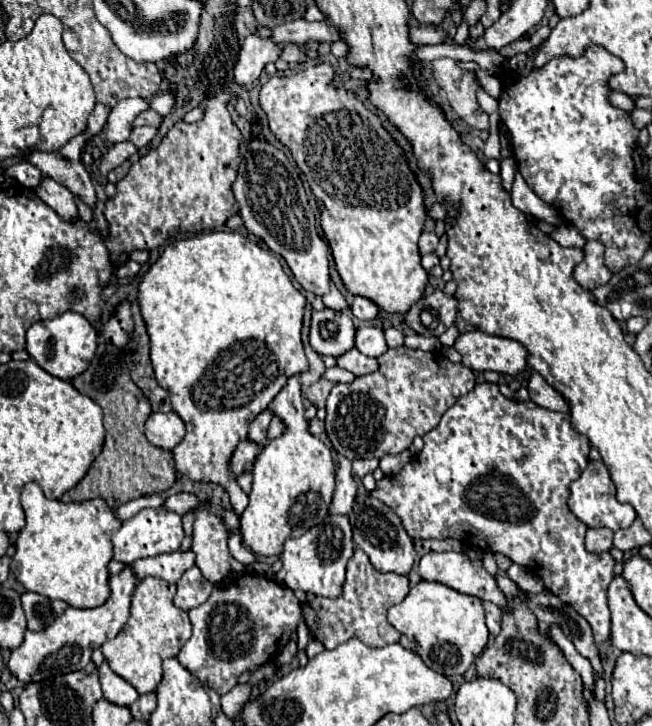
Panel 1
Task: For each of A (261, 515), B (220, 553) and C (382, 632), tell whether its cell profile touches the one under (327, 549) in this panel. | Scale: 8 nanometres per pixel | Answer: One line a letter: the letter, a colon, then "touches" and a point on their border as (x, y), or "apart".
A: touches (303, 533)
B: apart
C: touches (344, 580)

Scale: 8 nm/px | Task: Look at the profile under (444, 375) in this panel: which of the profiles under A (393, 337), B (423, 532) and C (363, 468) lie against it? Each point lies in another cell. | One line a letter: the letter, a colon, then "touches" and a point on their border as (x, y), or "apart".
A: touches (396, 347)
B: touches (450, 407)
C: touches (366, 458)

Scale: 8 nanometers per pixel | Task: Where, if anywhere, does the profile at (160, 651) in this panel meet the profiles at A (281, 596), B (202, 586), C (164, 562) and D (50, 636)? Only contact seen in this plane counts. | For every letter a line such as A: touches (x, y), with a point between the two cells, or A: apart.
A: touches (189, 637)
B: touches (174, 602)
C: touches (157, 577)
D: touches (126, 620)

